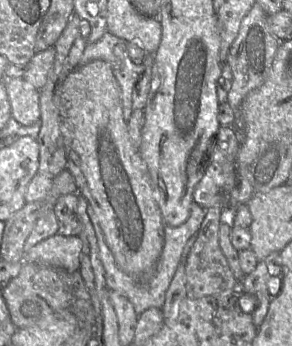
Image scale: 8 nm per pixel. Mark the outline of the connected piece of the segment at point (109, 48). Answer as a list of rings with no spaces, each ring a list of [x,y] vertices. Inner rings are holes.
[[[107,31],[97,42],[86,45],[81,59],[81,64],[93,60],[103,60],[110,64],[120,87],[126,122],[133,111],[133,88],[147,67],[132,61],[126,48],[127,42]]]

